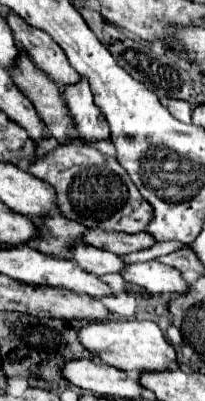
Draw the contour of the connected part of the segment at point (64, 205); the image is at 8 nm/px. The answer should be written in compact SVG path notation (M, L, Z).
M64 142L54 150L38 156L30 162L28 172L56 190L58 210L88 228L116 230L116 232L144 232L146 222L150 222L150 204L138 194L134 182L116 158L104 156L94 146L82 142Z

